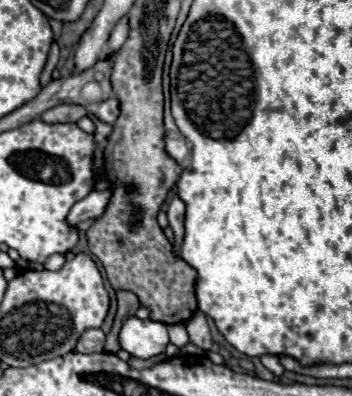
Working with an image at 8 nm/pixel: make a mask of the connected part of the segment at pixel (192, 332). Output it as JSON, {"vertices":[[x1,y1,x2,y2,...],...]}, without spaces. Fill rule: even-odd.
{"vertices":[[198,311,188,323,186,323,186,331,190,337,190,343,200,347,202,351,208,351,212,347,212,339,210,339,210,329,206,323,206,315,202,311]]}

